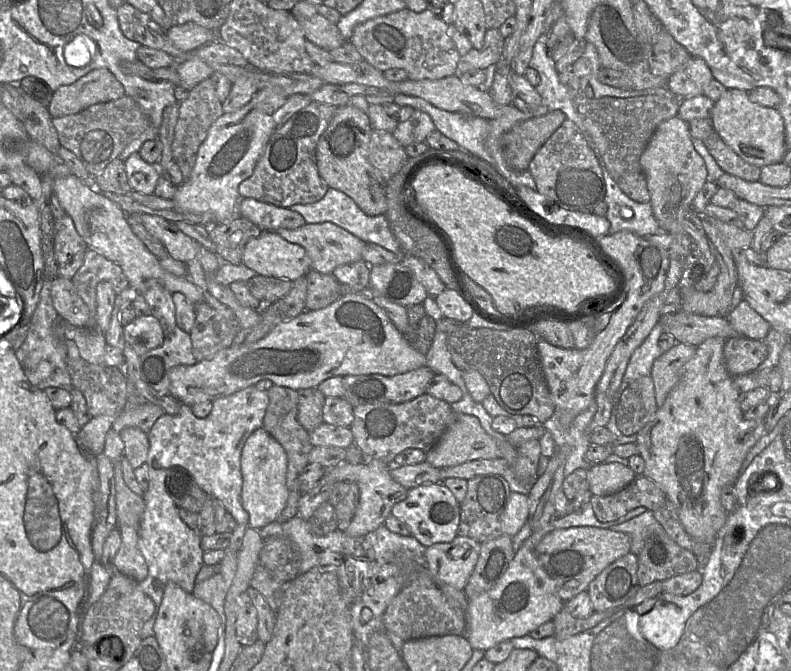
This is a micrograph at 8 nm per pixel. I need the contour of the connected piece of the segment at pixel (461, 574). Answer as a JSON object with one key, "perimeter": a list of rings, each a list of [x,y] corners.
{"perimeter":[[[459,535],[451,542],[428,546],[426,559],[433,578],[463,590],[477,563],[480,546],[480,542]]]}

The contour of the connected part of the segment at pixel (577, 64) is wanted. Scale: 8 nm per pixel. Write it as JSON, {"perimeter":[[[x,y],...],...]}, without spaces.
{"perimeter":[[[580,57],[573,63],[573,70],[576,77],[565,86],[568,87],[570,98],[597,146],[610,176],[630,199],[649,203],[650,193],[640,165],[640,157],[657,126],[677,116],[681,98],[673,95],[667,87],[632,98],[587,98],[583,90],[590,81],[592,70],[590,60],[587,57]]]}

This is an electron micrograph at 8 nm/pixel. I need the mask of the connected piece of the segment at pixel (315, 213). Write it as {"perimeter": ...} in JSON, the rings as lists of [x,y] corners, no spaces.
{"perimeter":[[[329,188],[324,197],[318,202],[305,205],[292,205],[290,209],[299,213],[304,218],[306,224],[330,222],[351,233],[365,243],[376,244],[393,253],[400,252],[400,246],[391,232],[388,220],[384,214],[376,216],[365,214],[349,196],[336,189]]]}

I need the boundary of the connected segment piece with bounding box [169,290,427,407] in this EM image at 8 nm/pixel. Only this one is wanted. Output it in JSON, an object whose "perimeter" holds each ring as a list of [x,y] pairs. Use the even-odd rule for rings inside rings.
{"perimeter":[[[347,290],[328,307],[304,311],[276,325],[256,342],[232,345],[193,365],[173,367],[169,371],[169,394],[192,407],[228,396],[265,379],[276,386],[297,391],[318,388],[323,381],[335,376],[393,376],[426,365],[426,354],[412,346],[367,292]]]}

